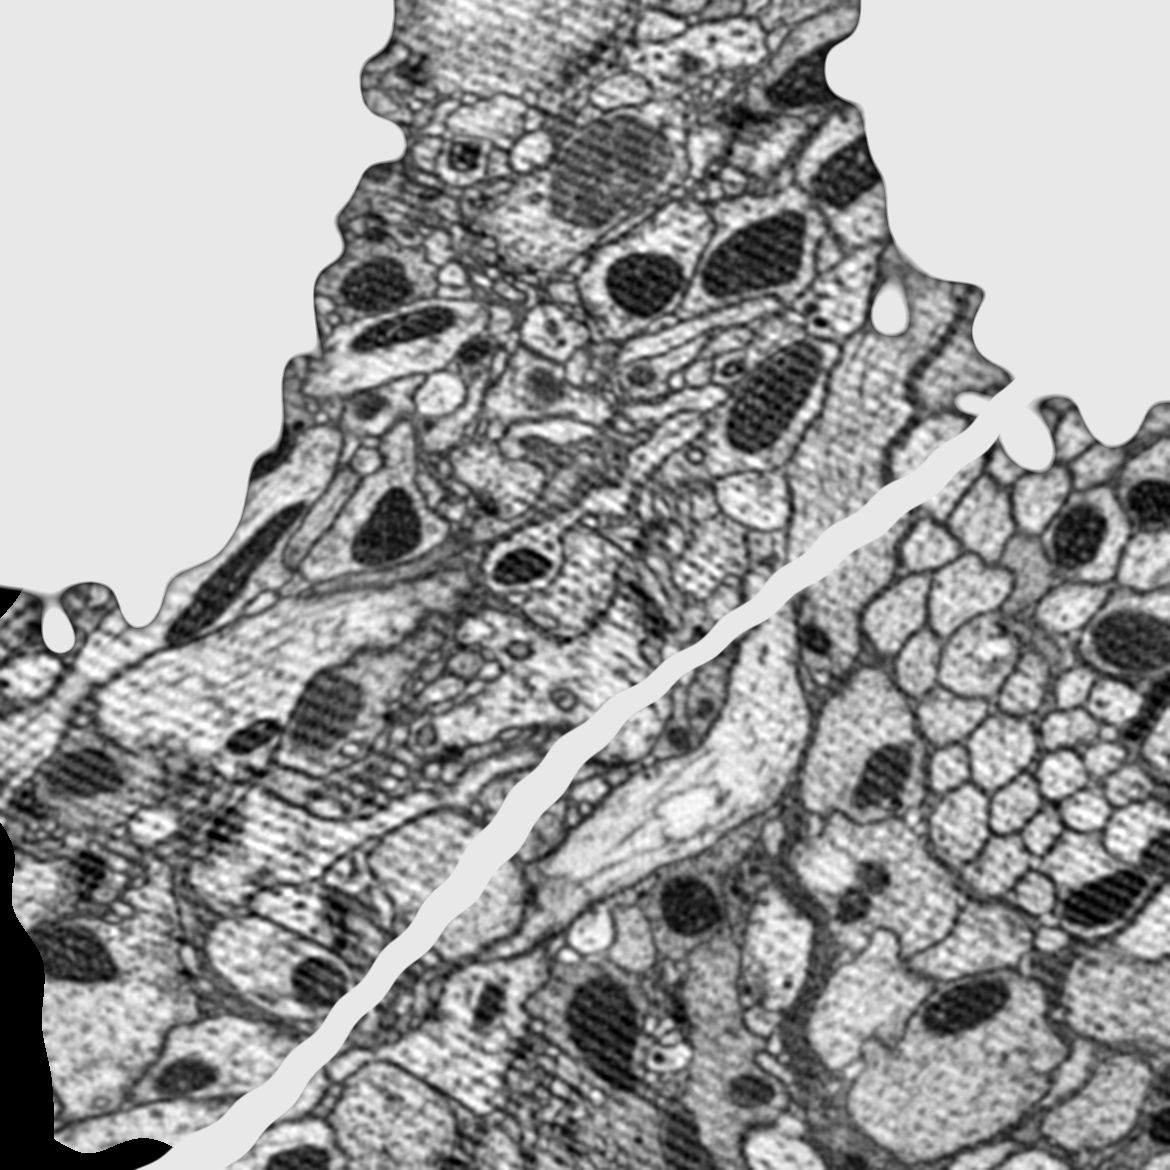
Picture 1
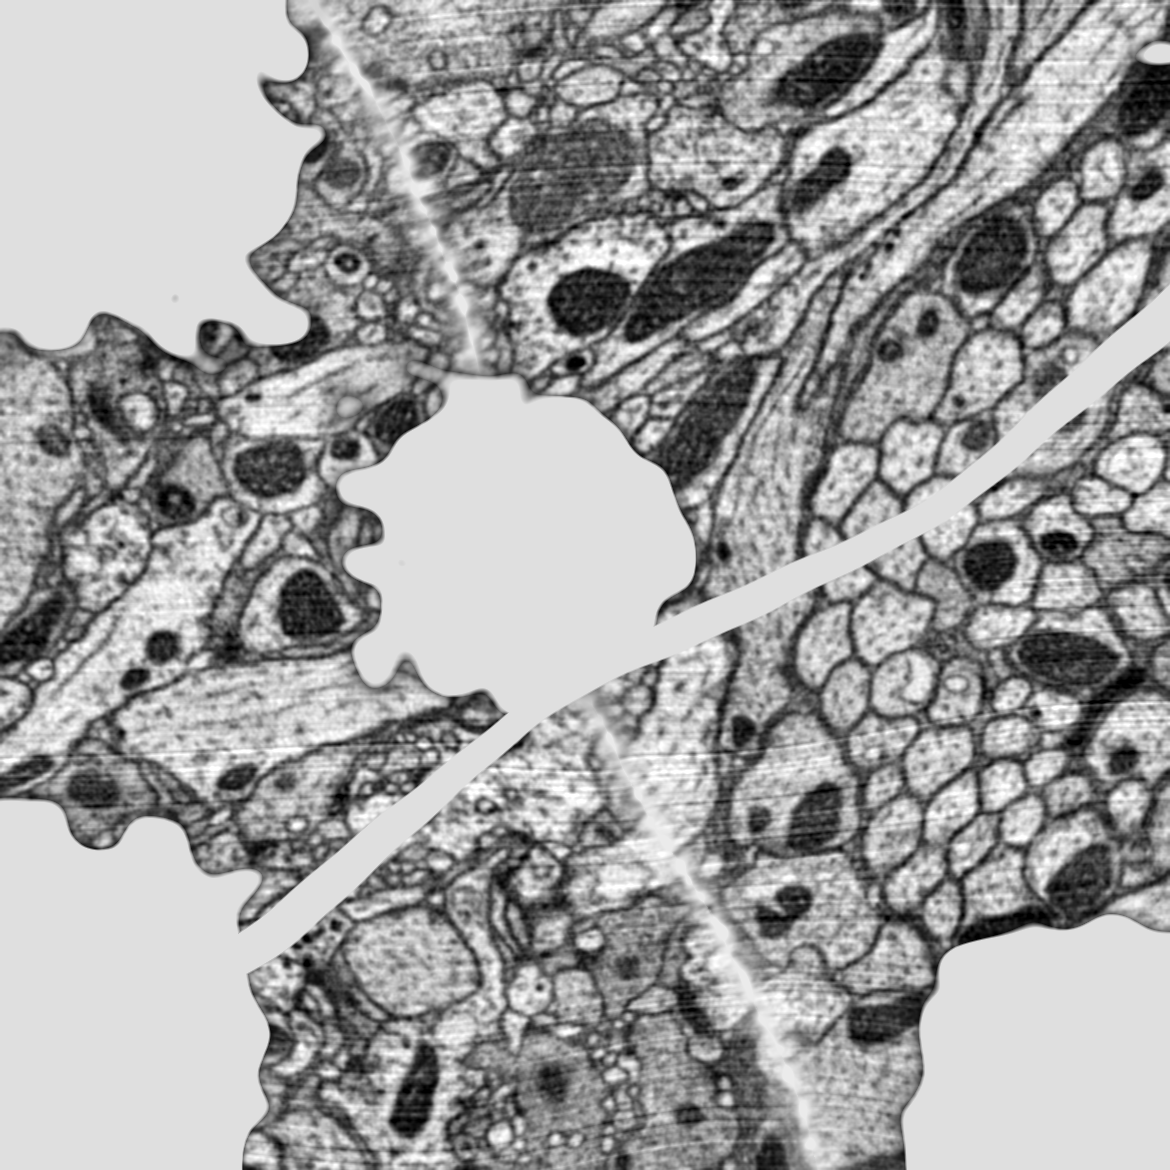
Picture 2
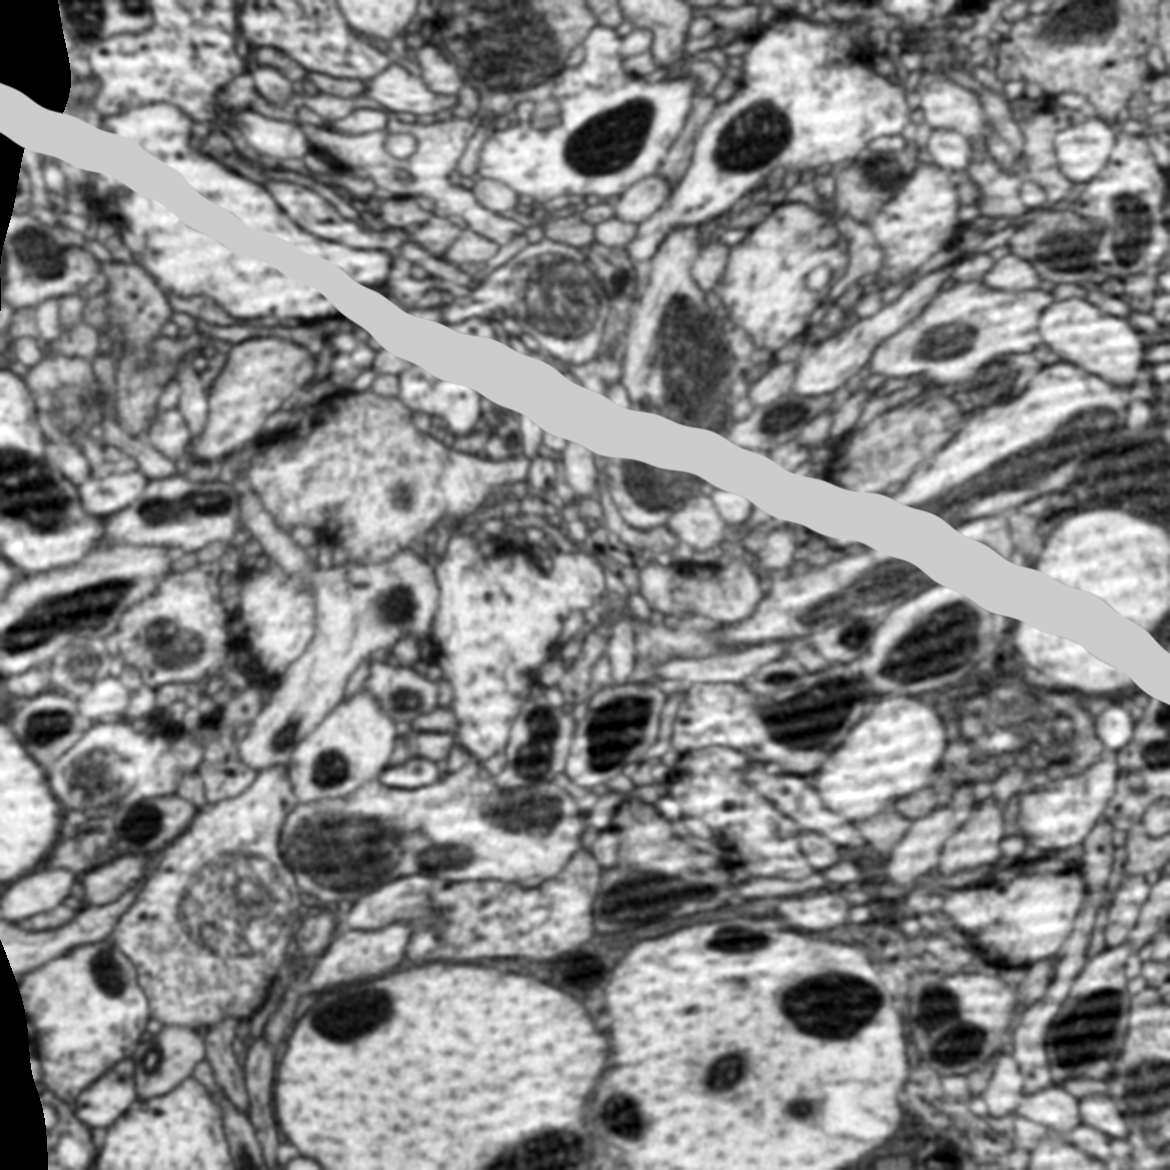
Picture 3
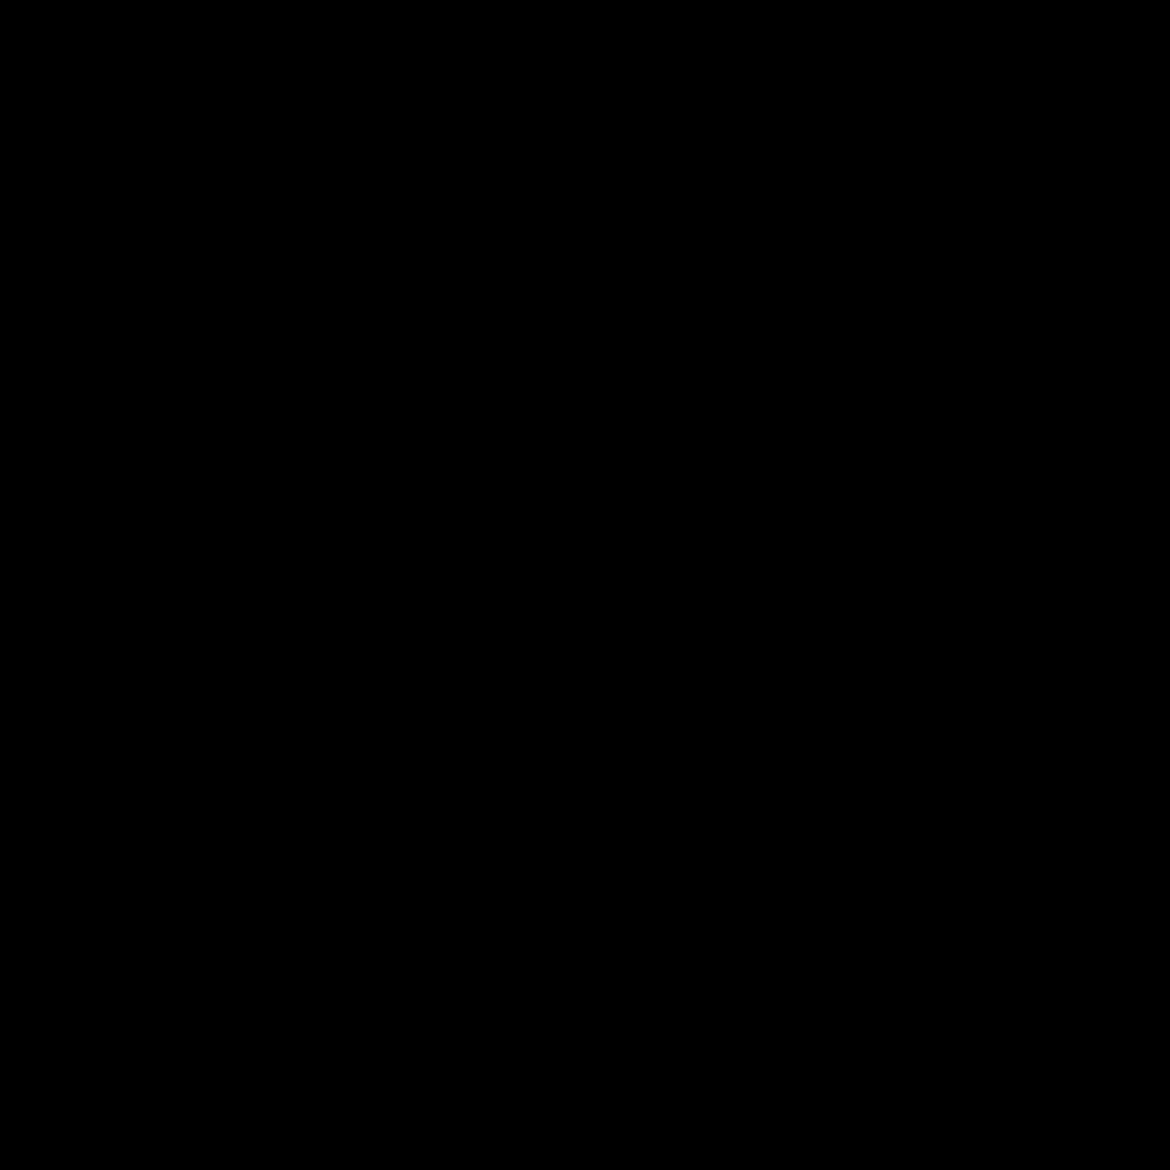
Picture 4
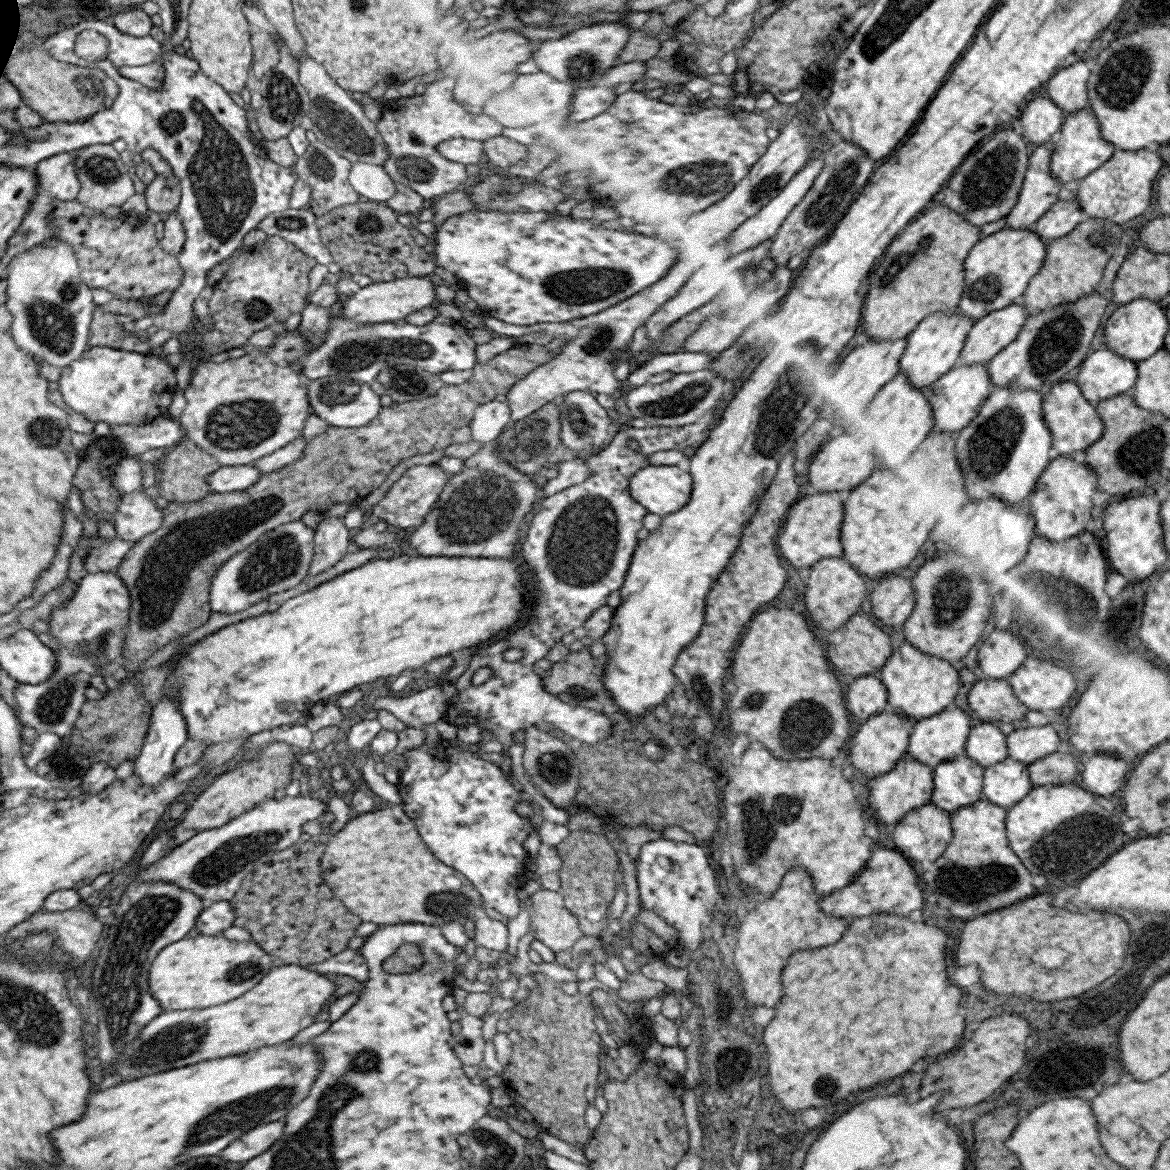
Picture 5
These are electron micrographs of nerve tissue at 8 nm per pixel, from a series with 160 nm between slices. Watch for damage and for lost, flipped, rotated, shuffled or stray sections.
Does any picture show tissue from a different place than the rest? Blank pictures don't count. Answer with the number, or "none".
3

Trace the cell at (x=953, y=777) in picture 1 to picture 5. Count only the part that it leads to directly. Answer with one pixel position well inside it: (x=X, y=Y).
(x=867, y=696)

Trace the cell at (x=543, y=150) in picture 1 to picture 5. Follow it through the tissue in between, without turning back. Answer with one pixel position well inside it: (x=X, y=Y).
(x=462, y=150)

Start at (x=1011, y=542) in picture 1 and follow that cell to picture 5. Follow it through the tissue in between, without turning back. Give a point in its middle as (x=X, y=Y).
(x=932, y=468)

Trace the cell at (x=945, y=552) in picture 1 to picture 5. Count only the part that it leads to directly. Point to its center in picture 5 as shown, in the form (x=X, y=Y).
(x=842, y=463)

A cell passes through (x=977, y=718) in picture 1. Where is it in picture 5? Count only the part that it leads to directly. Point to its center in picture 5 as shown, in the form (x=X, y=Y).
(x=860, y=648)

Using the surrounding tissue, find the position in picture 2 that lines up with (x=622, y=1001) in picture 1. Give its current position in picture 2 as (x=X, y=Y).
(x=560, y=1046)

